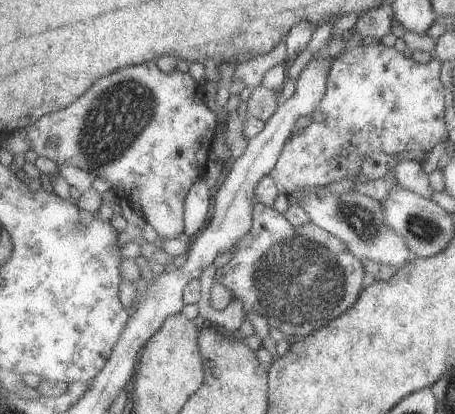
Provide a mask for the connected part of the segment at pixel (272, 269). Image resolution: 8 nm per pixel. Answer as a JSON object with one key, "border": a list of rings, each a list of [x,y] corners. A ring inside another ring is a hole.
{"border":[[[260,202],[255,208],[254,228],[235,247],[234,255],[230,263],[217,270],[216,281],[230,288],[236,298],[244,300],[248,312],[266,316],[272,324],[271,328],[284,330],[290,340],[308,338],[340,318],[357,304],[371,280],[365,261],[358,258],[342,238],[314,222],[294,226],[286,215]]]}

